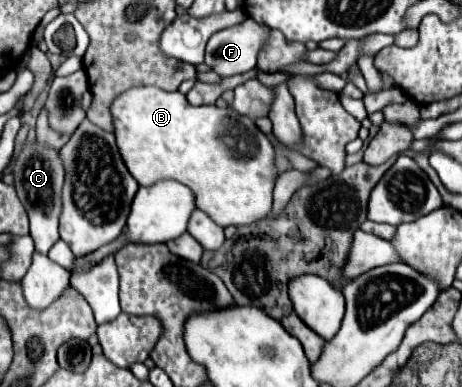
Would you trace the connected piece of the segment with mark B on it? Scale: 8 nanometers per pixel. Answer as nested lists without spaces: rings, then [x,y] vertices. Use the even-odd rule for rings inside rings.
[[[133,87],[131,91],[125,91],[113,101],[111,115],[115,121],[117,147],[129,173],[137,179],[139,185],[149,187],[163,179],[175,179],[191,187],[197,209],[205,211],[221,227],[249,225],[265,219],[271,213],[273,187],[277,181],[275,149],[271,141],[259,131],[259,127],[251,123],[251,119],[237,115],[231,107],[193,107],[187,103],[183,93],[169,93],[159,87]]]

